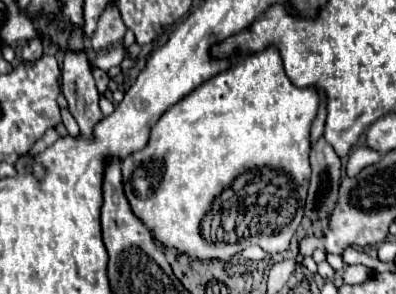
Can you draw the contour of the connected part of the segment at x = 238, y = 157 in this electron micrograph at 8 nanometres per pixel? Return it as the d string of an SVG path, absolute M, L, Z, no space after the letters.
M275 45L245 55L241 57L231 69L211 77L209 81L205 81L203 85L199 85L195 91L191 91L187 97L183 97L179 103L175 103L173 107L169 107L161 119L155 123L155 127L151 129L151 139L149 145L143 151L135 151L129 157L125 157L121 161L121 171L123 171L123 183L125 183L125 195L131 203L133 213L153 231L153 235L167 247L175 247L183 253L187 253L189 257L195 259L221 259L227 261L233 255L237 255L241 249L245 249L247 245L261 245L263 249L267 249L267 253L279 253L285 251L289 245L289 239L293 237L293 231L297 231L301 217L303 217L303 205L305 205L305 197L307 197L307 187L309 187L309 175L311 175L311 167L309 167L309 151L311 151L311 139L309 139L309 131L311 131L311 123L317 115L317 107L319 107L319 91L315 87L295 87L289 77L283 71L283 61L281 55L277 51Z

